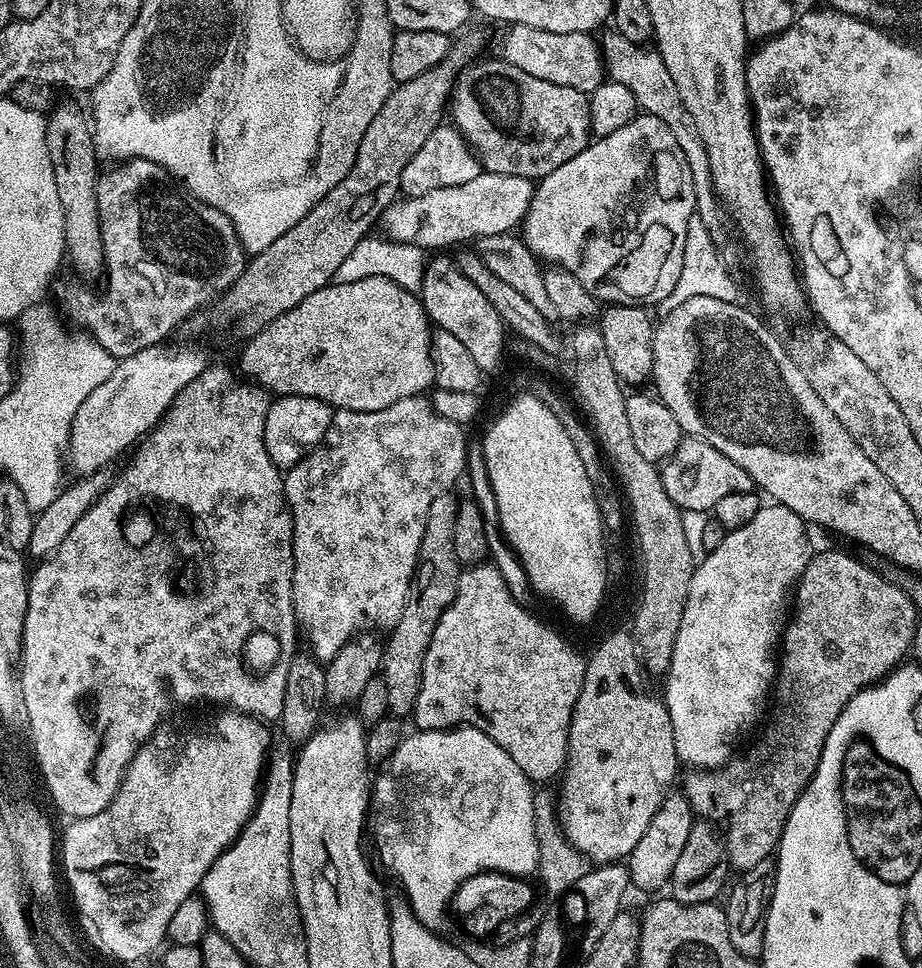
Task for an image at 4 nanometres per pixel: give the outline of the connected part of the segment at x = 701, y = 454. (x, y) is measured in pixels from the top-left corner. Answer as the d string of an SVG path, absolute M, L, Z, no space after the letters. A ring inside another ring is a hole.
M685 435L672 449L660 468L660 478L666 494L675 498L681 505L693 504L696 508L715 509L718 498L735 492L747 492L750 481L746 470L738 462L730 462L722 450L714 450L710 442L697 436Z

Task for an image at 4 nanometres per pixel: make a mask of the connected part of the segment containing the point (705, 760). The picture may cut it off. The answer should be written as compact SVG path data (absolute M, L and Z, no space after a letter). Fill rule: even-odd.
M746 526L731 529L725 533L717 550L707 553L704 560L693 569L690 593L687 595L686 609L683 610L682 623L679 626L678 637L675 638L674 654L671 655L671 664L665 675L666 694L664 701L671 718L674 729L675 752L681 763L688 763L689 767L698 770L718 770L733 757L734 744L740 736L746 733L756 722L758 714L765 708L770 700L770 693L774 688L774 681L778 671L778 645L782 640L783 629L786 624L784 607L789 607L792 589L799 581L801 573L812 557L812 544L810 540L760 540L760 532L748 532Z

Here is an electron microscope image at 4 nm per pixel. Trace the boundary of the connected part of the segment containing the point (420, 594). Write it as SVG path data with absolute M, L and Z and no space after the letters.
M451 491L443 492L434 502L430 502L430 510L426 514L426 530L422 534L420 557L416 560L416 575L412 578L412 589L408 595L406 606L402 610L402 618L387 633L388 640L384 644L384 662L382 665L382 680L384 676L384 696L388 699L389 713L404 718L411 713L416 705L418 690L422 686L422 662L426 662L426 650L434 638L434 626L438 626L438 618L454 602L458 590L458 578L462 565L454 550L454 522L458 518L458 500L452 497Z

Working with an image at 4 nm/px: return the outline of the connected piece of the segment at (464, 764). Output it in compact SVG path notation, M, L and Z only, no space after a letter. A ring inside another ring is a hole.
M457 726L451 730L441 730L438 732L425 732L416 730L405 735L402 743L394 750L391 760L387 761L384 773L374 780L374 804L380 807L380 821L376 824L376 848L380 851L380 860L396 875L396 880L400 883L400 888L404 891L404 896L408 899L411 915L416 916L424 925L433 930L440 930L444 924L444 911L449 911L449 901L453 899L457 888L464 880L480 873L508 873L511 876L527 877L527 872L535 873L540 867L540 855L538 854L538 838L536 837L536 827L534 826L534 791L533 781L528 779L526 774L482 730L467 726Z

